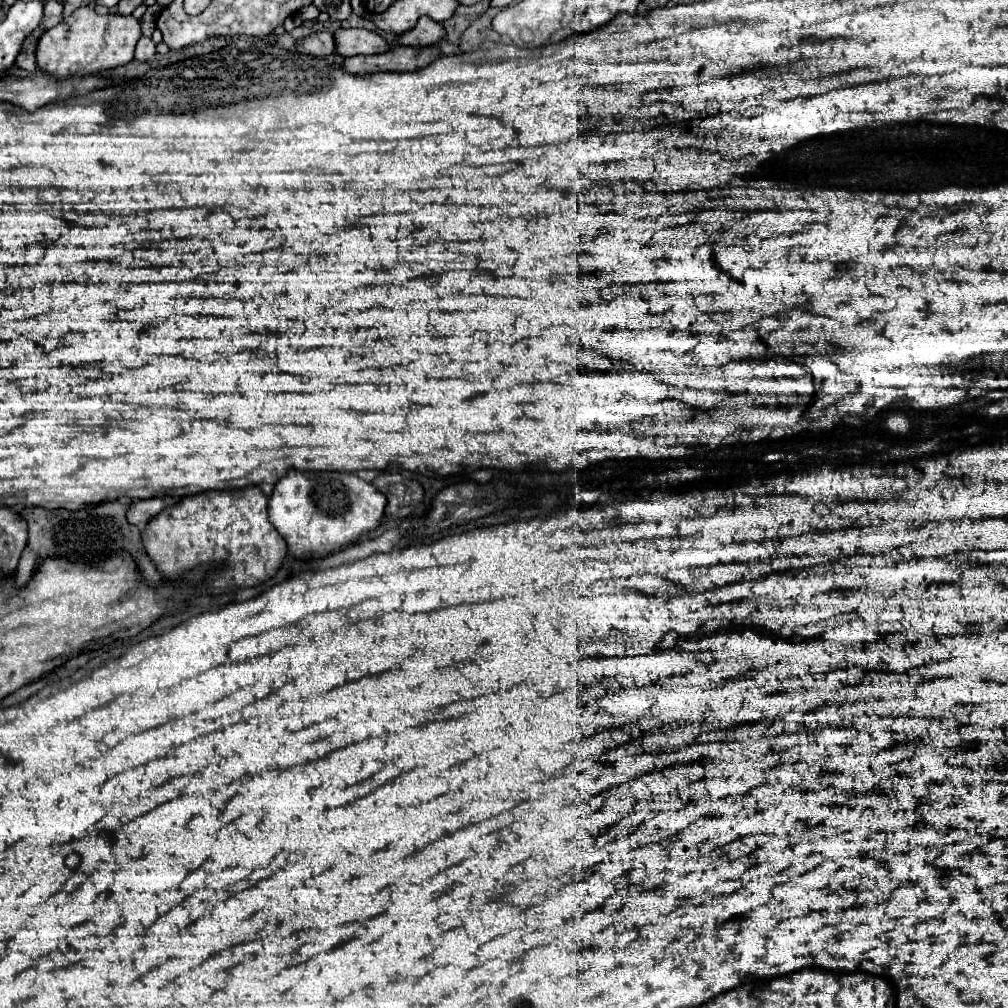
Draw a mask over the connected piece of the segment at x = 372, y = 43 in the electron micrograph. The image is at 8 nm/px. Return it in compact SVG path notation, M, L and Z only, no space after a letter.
M339 28L333 32L333 38L335 38L335 54L341 56L381 54L389 50L381 36L363 28Z

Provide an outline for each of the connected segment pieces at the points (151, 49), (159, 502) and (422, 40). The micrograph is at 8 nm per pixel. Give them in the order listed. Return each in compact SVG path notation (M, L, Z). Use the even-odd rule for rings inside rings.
M141 38L137 42L137 48L135 48L135 60L139 62L145 62L145 60L151 60L155 56L155 44L151 38Z
M151 498L151 500L133 500L133 504L127 510L127 520L131 524L139 524L143 526L147 520L151 520L153 516L157 516L163 508L165 508L165 500L163 498Z
M421 16L415 28L409 32L397 36L397 44L401 46L433 46L445 36L445 30L439 22L429 20L427 16Z

